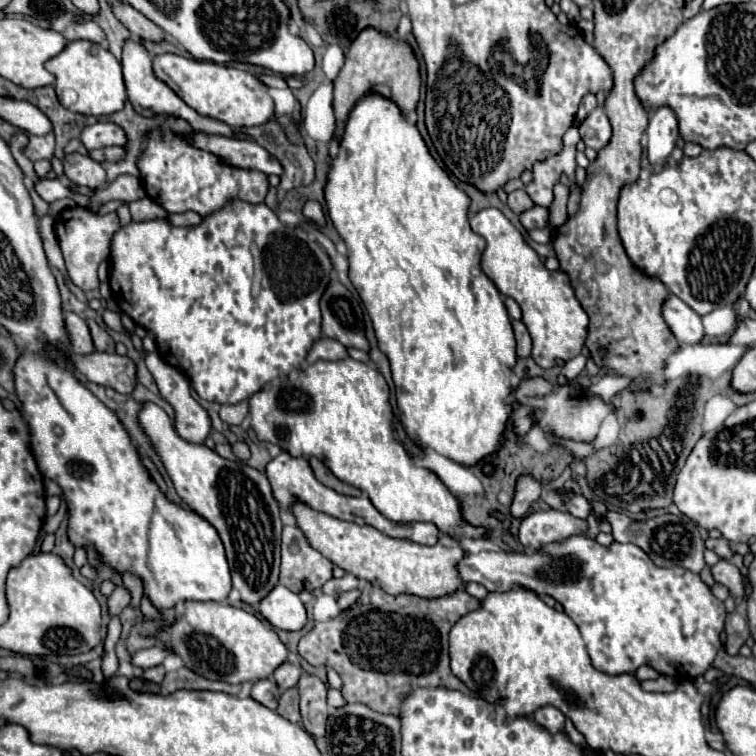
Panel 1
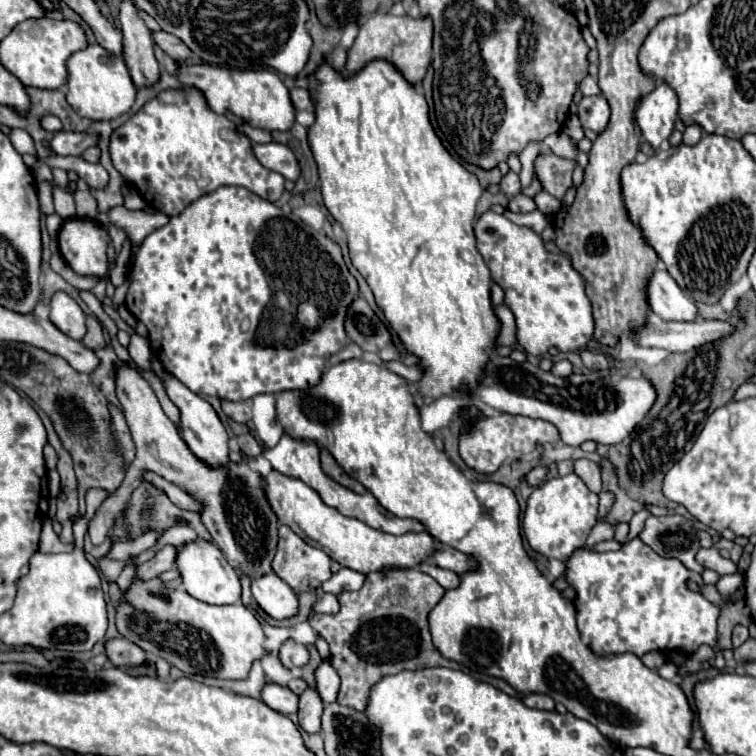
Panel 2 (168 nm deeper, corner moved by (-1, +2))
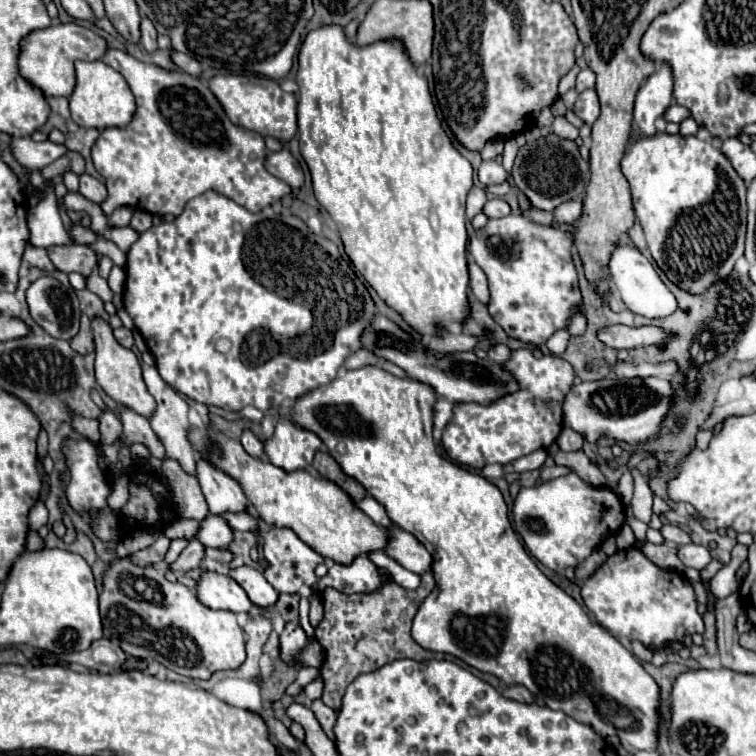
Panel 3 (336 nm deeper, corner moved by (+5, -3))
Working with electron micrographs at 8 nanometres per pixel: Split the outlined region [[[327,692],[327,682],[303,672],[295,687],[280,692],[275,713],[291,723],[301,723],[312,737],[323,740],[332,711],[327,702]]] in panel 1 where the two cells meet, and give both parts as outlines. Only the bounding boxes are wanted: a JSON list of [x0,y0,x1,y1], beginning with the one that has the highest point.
[[296,672,332,740],[274,686,302,724]]

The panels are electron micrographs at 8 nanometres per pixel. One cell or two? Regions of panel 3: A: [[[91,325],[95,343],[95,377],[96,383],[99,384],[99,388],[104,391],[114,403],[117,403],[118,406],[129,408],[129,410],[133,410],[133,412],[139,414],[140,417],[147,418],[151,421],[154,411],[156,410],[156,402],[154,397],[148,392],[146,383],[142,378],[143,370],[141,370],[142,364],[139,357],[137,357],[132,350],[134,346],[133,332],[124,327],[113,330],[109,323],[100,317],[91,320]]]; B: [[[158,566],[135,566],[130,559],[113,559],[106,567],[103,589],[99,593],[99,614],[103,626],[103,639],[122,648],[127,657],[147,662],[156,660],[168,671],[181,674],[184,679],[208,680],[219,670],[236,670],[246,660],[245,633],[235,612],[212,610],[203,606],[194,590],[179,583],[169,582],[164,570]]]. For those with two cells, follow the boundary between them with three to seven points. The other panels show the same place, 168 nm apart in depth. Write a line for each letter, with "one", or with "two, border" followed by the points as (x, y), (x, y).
A: two, border (113, 330), (113, 337), (122, 346), (131, 349)
B: one

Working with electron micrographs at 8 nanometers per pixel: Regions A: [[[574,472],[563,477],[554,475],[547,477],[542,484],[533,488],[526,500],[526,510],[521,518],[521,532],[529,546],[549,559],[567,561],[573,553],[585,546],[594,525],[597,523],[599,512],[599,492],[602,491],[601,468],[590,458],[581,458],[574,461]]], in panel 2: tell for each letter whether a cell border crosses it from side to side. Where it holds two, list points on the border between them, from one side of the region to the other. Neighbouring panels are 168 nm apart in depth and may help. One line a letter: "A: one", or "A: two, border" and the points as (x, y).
A: two, border (573, 473), (585, 484), (597, 493)

